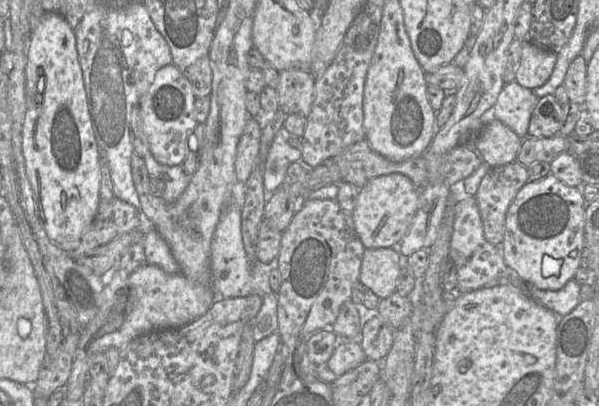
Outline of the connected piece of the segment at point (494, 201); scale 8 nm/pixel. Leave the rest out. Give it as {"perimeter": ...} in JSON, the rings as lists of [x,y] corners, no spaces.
{"perimeter":[[[517,161],[491,167],[483,177],[475,199],[489,243],[495,246],[503,243],[508,208],[528,181],[528,168]]]}

